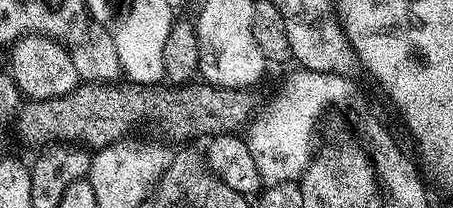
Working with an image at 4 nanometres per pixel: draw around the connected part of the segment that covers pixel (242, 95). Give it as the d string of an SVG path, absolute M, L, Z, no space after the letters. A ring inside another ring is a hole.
M81 83L75 91L61 97L46 101L28 101L20 110L18 118L18 133L25 137L35 147L43 147L49 143L68 142L78 140L81 144L90 146L93 150L105 149L125 136L124 133L131 125L142 120L143 117L152 117L155 113L161 113L172 124L172 133L184 143L187 137L200 137L203 133L209 135L231 134L241 132L253 120L252 112L256 109L256 97L251 88L227 89L207 83L192 83L181 87L167 87L168 89L156 89L160 87L145 87L140 83L114 83L102 85L99 83Z

